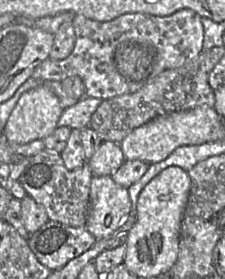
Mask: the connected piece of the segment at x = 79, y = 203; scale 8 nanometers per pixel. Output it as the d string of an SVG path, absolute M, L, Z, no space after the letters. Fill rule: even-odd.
M41 150L31 158L17 181L29 197L45 208L49 221L70 227L84 227L90 209L92 177L88 163L70 171L59 153Z

